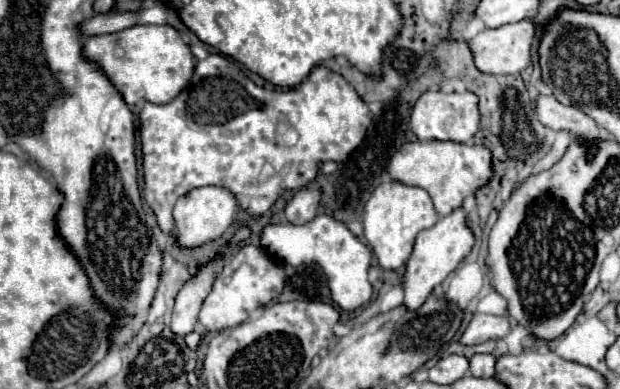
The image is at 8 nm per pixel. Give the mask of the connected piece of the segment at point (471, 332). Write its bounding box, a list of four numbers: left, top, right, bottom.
[460,315,510,345]

